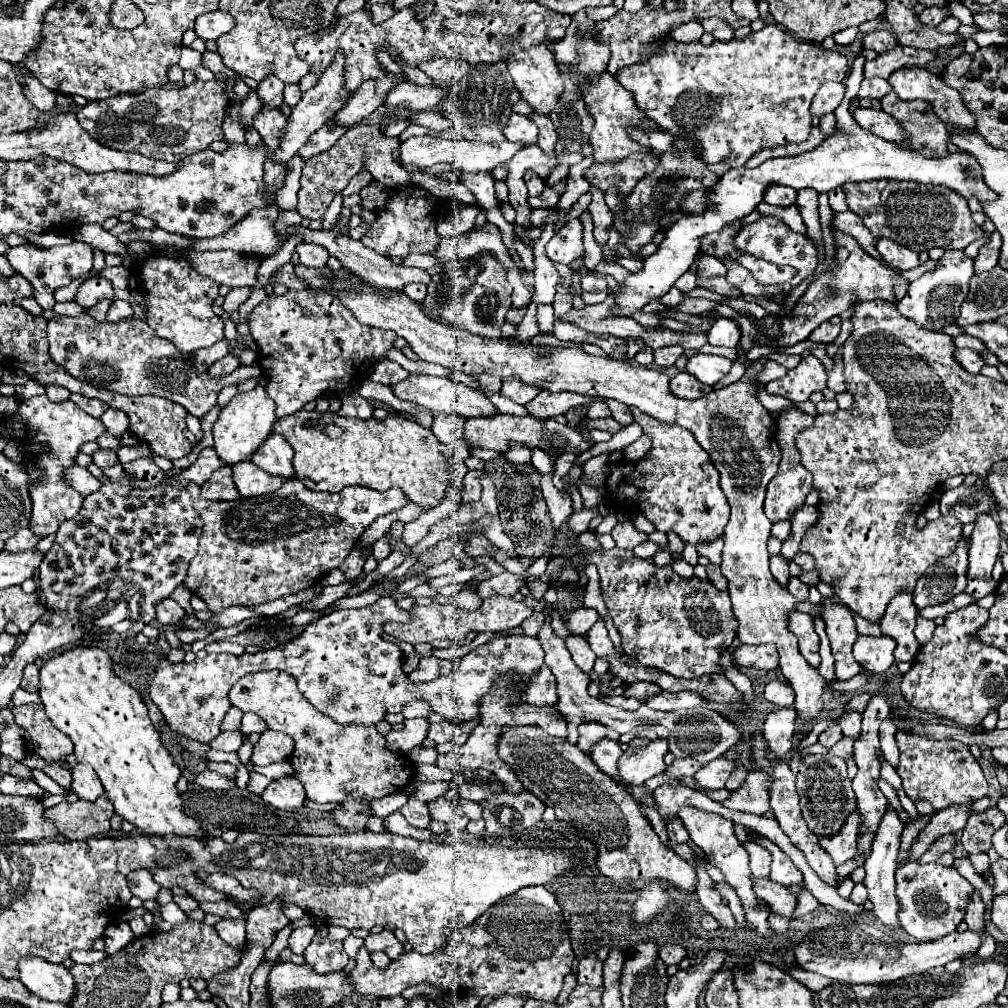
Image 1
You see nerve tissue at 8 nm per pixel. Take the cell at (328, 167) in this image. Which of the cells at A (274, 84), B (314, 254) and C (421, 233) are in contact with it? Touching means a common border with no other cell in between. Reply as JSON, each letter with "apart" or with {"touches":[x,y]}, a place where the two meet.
{"A":"apart","B":"apart","C":{"touches":[400,187]}}

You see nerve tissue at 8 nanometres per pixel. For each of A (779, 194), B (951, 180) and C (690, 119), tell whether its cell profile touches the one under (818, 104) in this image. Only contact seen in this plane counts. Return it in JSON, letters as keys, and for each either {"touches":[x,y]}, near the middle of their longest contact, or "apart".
{"A":"apart","B":{"touches":[842,99]},"C":{"touches":[818,90]}}

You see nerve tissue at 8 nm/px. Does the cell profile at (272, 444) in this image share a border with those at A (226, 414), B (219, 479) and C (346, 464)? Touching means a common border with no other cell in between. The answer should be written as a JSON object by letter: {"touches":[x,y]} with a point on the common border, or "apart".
{"A":{"touches":[261,445]},"B":"apart","C":{"touches":[291,448]}}

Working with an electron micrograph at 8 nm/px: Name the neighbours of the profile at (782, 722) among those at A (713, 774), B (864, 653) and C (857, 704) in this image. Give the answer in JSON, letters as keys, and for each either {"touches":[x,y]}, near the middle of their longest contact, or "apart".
{"A":"apart","B":"apart","C":"apart"}

